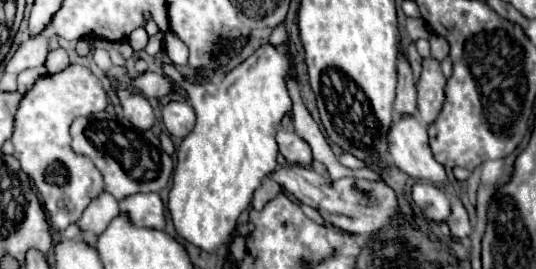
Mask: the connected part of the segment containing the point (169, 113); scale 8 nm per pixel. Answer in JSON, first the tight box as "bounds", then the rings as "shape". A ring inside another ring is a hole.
{"bounds":[162,101,196,139],"shape":[[[170,101],[162,109],[162,119],[168,133],[180,139],[186,137],[194,129],[194,123],[196,123],[194,109],[188,105],[188,101]]]}

